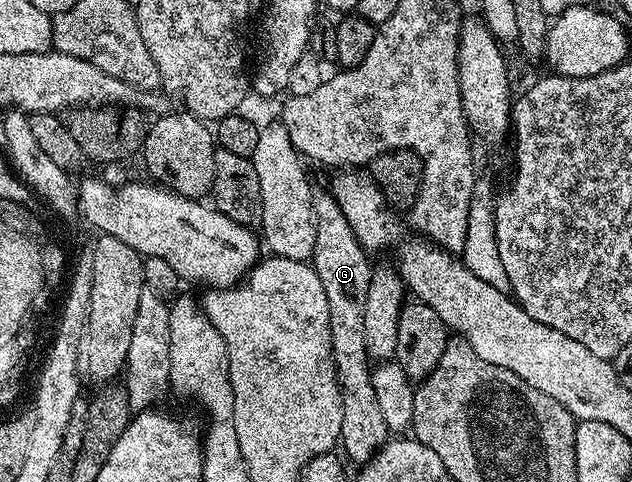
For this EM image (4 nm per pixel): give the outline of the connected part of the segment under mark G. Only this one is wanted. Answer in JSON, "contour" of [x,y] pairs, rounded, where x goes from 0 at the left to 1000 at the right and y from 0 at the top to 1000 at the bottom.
{"contour":[[[500,394],[492,407],[502,475],[495,552],[502,575],[508,575],[508,591],[514,598],[514,616],[521,624],[524,739],[530,751],[530,776],[536,782],[543,842],[536,900],[540,927],[549,934],[551,954],[555,950],[563,965],[576,965],[616,911],[609,865],[603,865],[597,815],[590,809],[590,753],[581,732],[578,699],[578,616],[587,589],[590,548],[581,539],[585,537],[582,523],[565,500],[552,459],[546,459],[546,442],[540,442],[530,407],[511,396]]]}

